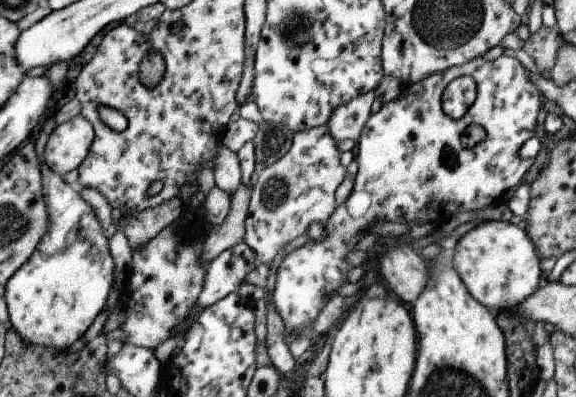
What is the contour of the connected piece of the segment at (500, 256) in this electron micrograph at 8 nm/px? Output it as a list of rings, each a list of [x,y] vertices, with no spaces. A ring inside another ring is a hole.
[[[482,221],[466,231],[455,244],[450,264],[455,268],[464,288],[476,302],[494,315],[511,309],[540,284],[540,262],[535,246],[521,225],[509,221]]]

